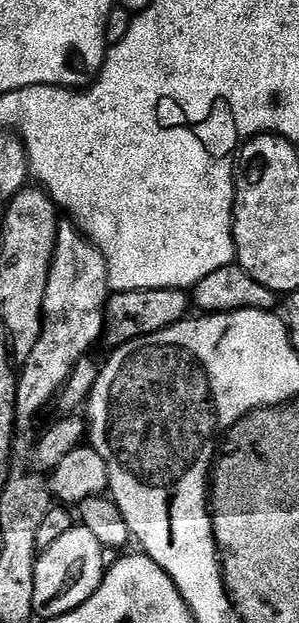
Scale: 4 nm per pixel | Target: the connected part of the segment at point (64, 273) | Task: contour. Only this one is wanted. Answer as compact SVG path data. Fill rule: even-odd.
M60 234L59 242L55 244L47 296L43 302L47 324L18 376L16 420L20 428L29 426L42 413L43 407L56 402L75 366L90 352L87 350L105 335L107 305L113 291L111 279L107 276L109 259L86 234L78 234Z

